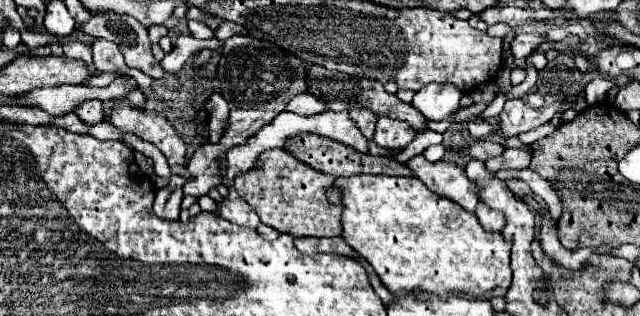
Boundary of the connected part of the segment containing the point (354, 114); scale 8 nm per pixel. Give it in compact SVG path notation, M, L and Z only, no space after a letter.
M351 109L349 115L355 121L355 125L361 129L365 139L371 141L373 133L375 133L375 119L377 119L377 115L373 115L371 111L359 111L359 109Z

